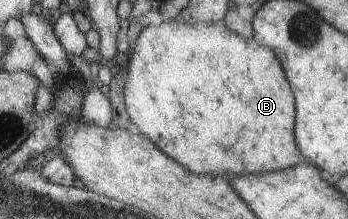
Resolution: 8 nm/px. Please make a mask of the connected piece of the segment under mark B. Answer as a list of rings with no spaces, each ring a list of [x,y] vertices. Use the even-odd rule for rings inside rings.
[[[181,18],[171,19],[170,21],[165,20],[160,26],[150,24],[142,28],[137,44],[134,46],[134,54],[129,55],[129,64],[124,95],[126,111],[130,115],[130,120],[163,154],[166,154],[193,174],[236,176],[248,173],[268,173],[269,171],[282,171],[294,167],[301,160],[302,162],[307,161],[301,157],[298,148],[296,148],[297,143],[295,142],[294,133],[296,110],[292,88],[290,88],[290,84],[288,84],[286,76],[284,76],[284,70],[282,70],[276,54],[270,48],[258,45],[254,39],[245,40],[220,21],[218,23],[201,22],[188,25]]]

